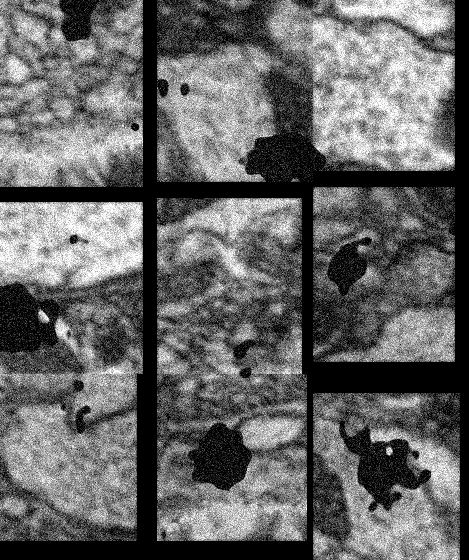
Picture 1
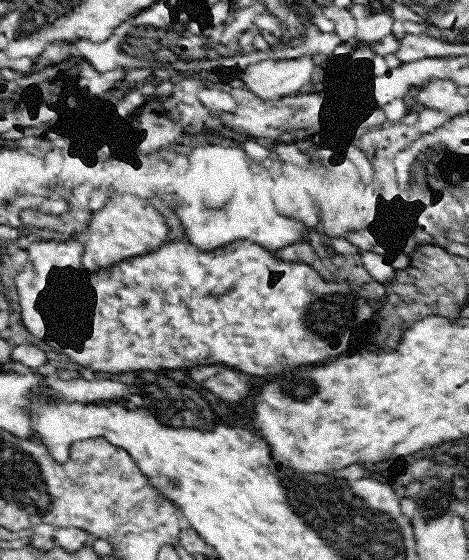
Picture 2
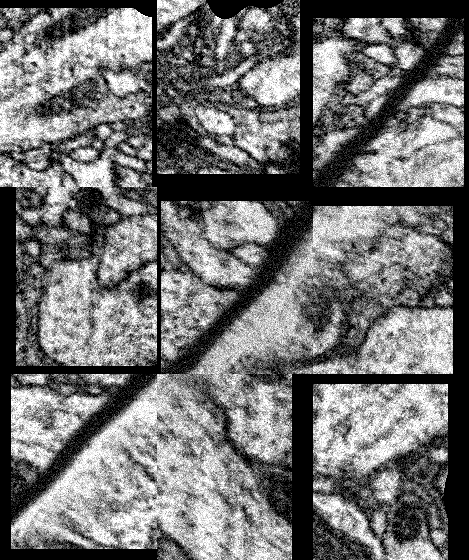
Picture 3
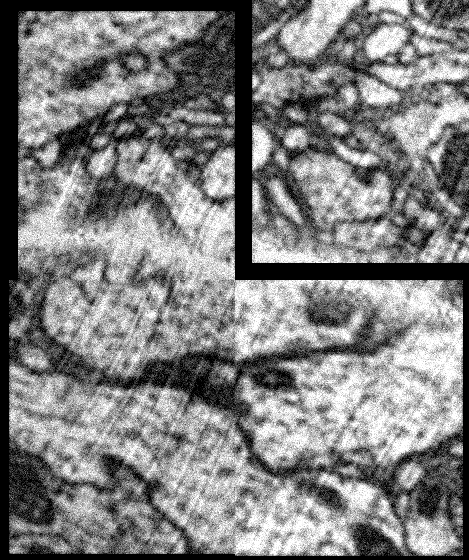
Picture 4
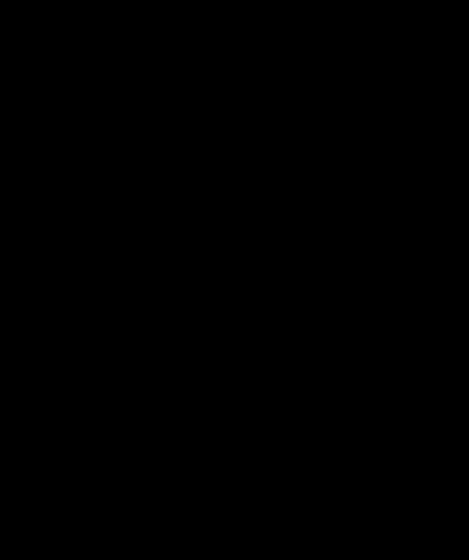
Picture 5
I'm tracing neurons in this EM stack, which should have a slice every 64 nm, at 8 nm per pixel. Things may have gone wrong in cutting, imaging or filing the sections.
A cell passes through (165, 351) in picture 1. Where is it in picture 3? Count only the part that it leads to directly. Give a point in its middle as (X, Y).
(69, 189)

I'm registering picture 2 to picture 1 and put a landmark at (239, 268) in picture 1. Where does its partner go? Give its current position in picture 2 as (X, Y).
(105, 61)

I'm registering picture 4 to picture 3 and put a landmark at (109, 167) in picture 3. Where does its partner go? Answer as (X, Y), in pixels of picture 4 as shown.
(116, 146)

